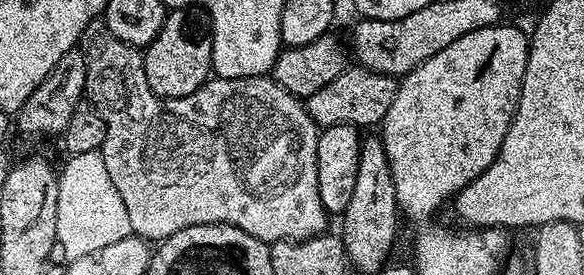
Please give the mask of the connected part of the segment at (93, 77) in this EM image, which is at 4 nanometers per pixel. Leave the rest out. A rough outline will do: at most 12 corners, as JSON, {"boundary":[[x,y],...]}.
{"boundary":[[82,34],[100,151],[137,237],[327,229],[320,127],[273,77],[148,88]]}

